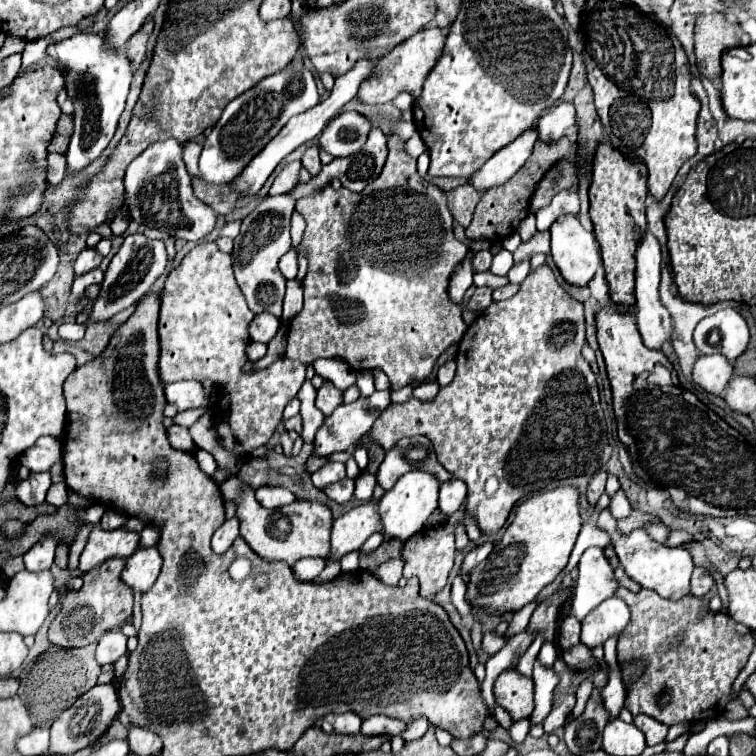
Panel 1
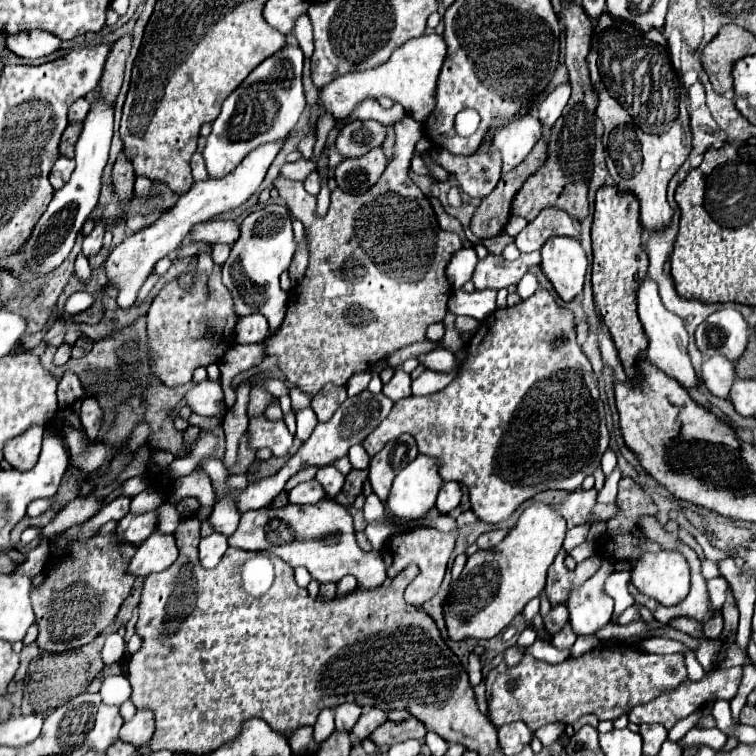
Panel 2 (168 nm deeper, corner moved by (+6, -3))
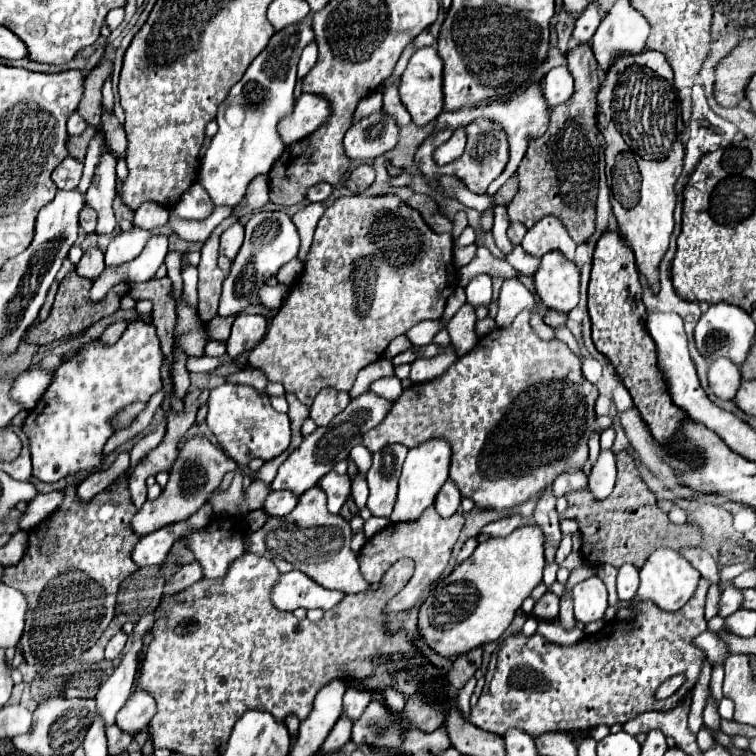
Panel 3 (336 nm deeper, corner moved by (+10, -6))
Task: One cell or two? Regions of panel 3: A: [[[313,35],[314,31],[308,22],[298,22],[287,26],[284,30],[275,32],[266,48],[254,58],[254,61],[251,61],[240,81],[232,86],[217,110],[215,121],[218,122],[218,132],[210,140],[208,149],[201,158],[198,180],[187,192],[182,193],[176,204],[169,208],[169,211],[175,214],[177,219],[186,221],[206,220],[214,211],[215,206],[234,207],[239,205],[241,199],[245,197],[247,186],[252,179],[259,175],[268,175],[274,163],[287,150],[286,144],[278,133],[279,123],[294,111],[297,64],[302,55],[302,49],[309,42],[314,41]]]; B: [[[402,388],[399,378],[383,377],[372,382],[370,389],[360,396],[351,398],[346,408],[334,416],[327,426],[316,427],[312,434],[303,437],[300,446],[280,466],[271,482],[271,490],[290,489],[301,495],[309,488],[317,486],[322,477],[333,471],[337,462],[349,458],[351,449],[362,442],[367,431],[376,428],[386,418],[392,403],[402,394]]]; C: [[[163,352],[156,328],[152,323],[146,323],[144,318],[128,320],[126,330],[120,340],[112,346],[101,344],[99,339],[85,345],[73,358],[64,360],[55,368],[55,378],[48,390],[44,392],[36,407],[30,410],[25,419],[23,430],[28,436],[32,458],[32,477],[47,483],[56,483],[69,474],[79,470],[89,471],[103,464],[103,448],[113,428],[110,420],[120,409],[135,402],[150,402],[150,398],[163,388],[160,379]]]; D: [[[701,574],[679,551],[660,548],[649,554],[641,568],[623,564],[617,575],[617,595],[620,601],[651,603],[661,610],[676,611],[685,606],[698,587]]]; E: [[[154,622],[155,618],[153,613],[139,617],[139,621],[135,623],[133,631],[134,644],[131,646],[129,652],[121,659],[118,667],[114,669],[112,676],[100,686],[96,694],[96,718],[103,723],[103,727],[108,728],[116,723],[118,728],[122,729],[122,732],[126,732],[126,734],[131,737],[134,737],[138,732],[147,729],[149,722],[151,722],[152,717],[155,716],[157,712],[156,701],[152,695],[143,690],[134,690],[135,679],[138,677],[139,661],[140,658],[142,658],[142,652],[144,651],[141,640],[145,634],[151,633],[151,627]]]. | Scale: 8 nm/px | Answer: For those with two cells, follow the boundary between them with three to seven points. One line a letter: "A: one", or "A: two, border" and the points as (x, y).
A: two, border (198, 180), (207, 193), (215, 205)
B: two, border (369, 389), (388, 398), (392, 402)
C: one
D: two, border (639, 569), (638, 586), (632, 597), (633, 599)
E: two, border (134, 690), (117, 712), (115, 722)

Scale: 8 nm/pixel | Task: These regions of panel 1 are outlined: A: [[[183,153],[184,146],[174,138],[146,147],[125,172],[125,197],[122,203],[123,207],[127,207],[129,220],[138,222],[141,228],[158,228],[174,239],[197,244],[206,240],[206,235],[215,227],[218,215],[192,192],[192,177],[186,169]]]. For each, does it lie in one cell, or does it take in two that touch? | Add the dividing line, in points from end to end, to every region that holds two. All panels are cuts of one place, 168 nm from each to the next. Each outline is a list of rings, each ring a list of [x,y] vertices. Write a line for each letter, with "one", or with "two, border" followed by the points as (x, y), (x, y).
A: one

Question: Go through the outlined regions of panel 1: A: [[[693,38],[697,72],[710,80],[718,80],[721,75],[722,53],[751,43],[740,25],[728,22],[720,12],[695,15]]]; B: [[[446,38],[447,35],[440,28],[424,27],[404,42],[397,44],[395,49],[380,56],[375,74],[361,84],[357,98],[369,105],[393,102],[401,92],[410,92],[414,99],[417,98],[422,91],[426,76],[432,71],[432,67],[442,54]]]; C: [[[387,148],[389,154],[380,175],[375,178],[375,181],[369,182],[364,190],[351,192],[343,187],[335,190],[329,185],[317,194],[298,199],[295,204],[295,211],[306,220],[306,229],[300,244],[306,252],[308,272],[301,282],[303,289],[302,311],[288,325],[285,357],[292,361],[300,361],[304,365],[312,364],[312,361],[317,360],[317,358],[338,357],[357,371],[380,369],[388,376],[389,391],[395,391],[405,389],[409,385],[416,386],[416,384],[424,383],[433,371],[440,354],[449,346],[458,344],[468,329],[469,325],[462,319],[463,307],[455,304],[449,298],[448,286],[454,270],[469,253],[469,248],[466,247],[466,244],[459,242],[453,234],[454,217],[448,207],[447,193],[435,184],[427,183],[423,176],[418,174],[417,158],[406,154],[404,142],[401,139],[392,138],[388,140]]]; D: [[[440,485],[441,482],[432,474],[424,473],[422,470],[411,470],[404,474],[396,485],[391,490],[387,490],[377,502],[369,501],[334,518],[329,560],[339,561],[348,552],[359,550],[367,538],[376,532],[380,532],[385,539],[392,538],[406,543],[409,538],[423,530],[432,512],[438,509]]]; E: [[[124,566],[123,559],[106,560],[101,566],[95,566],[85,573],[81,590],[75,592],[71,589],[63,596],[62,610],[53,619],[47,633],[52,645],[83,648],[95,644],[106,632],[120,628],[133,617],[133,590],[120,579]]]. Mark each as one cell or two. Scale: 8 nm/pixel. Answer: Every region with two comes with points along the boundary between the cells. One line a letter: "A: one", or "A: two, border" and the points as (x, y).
A: one
B: one
C: one
D: two, border (377, 502), (378, 517), (378, 531)
E: one

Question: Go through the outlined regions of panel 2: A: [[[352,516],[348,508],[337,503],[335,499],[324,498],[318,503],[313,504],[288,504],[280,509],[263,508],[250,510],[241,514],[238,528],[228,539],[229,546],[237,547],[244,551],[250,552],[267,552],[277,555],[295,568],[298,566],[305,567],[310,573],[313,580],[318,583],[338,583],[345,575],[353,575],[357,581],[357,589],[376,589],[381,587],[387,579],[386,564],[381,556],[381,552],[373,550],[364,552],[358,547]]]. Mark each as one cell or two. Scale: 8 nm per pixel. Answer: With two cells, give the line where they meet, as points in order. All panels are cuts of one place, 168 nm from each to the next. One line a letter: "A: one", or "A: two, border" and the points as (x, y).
A: one

